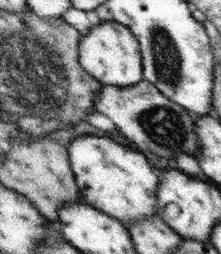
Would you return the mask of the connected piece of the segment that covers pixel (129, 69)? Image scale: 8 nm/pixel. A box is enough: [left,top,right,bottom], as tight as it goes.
[79,23,143,87]

